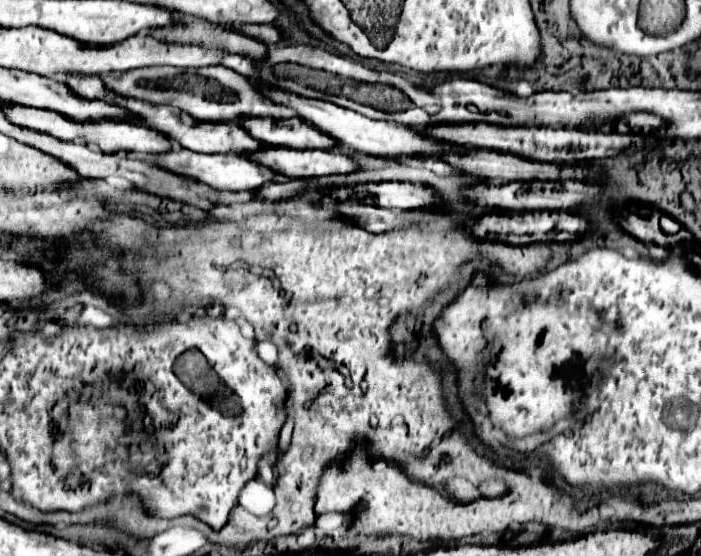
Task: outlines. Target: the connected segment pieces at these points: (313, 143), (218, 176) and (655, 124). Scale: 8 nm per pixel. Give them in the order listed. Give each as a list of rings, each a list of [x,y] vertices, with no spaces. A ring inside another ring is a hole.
[[[300,117],[282,119],[280,123],[272,123],[272,119],[240,119],[240,125],[248,127],[256,139],[264,139],[264,143],[272,143],[274,147],[324,151],[338,147],[338,141],[334,137],[322,133]]]
[[[172,141],[172,147],[176,147],[174,155],[156,155],[156,157],[150,157],[152,161],[160,161],[160,165],[172,173],[178,173],[178,175],[184,175],[188,179],[198,179],[200,183],[206,183],[214,189],[226,189],[226,191],[254,191],[254,189],[260,189],[264,183],[272,183],[274,181],[274,171],[264,167],[262,163],[254,161],[254,159],[246,159],[244,155],[222,155],[222,153],[216,153],[216,155],[206,155],[206,153],[194,153],[194,151],[188,151],[184,147],[178,147],[176,141]]]
[[[634,111],[624,119],[624,123],[628,123],[628,127],[636,127],[636,129],[642,129],[642,131],[660,129],[660,127],[666,125],[666,121],[660,115],[650,113],[650,111]]]

